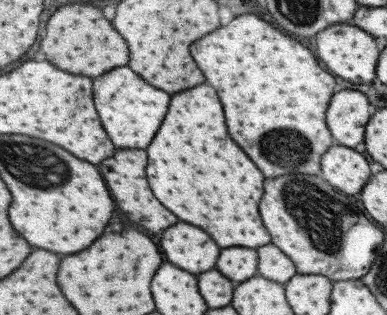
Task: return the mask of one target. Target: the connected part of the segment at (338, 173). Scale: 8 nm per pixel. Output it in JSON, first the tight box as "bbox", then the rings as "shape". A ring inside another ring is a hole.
{"bbox":[319,146,370,194],"shape":[[[330,146],[320,158],[319,176],[344,194],[356,194],[370,178],[368,162],[346,146]]]}

